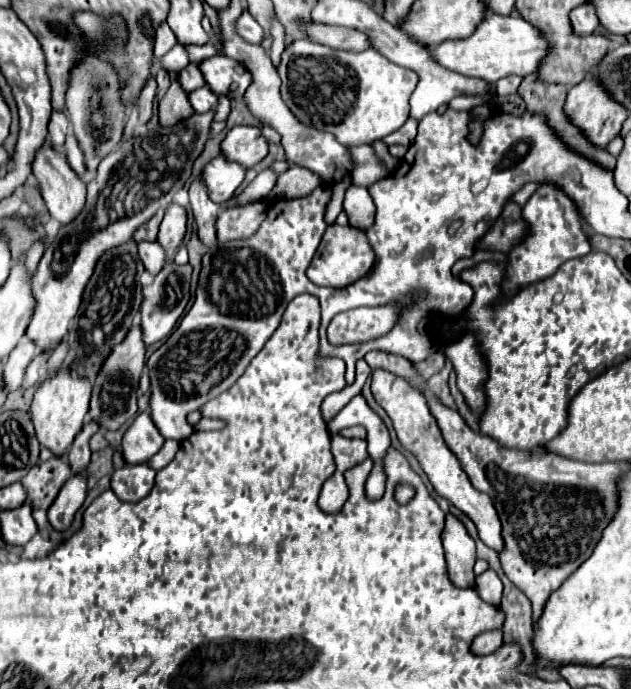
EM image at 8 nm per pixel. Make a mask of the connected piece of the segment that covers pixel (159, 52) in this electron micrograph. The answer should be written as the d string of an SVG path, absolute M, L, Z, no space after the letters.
M162 22L156 30L156 44L154 44L154 56L164 56L172 46L176 44L176 36L168 28L168 22Z

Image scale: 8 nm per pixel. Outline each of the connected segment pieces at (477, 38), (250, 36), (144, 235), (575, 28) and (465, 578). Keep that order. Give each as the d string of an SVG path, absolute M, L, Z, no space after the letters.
M486 14L486 18L476 26L472 36L458 40L444 40L436 48L432 48L430 54L446 70L458 72L462 76L482 78L490 84L496 84L500 78L510 74L526 76L536 72L540 68L540 60L546 54L546 50L548 42L524 18Z
M244 10L242 16L236 20L236 34L250 44L258 44L258 38L264 38L264 28L254 20L248 10Z
M160 210L158 214L154 214L152 218L150 218L150 222L146 222L144 226L140 226L140 230L136 230L136 242L140 242L140 240L156 240L156 234L158 234L158 226L160 226L160 222L162 222L162 218L164 218L164 210Z
M592 4L574 8L574 10L570 12L570 22L572 22L572 34L576 34L576 36L580 36L580 38L592 34L592 32L598 28L598 24L600 24Z
M446 516L442 544L446 552L450 582L458 588L472 588L476 578L472 570L476 562L476 548L474 548L474 540L470 538L464 524L456 516Z

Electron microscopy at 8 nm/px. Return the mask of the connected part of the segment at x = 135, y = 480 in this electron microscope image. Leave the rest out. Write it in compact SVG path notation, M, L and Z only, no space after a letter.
M130 464L112 472L112 490L122 502L140 502L154 486L156 470L148 464Z

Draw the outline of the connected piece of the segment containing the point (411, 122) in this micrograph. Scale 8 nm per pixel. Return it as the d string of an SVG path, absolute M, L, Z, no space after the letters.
M408 118L408 120L404 122L404 126L402 126L400 130L396 130L396 132L388 134L388 136L384 138L384 142L386 142L388 146L392 146L392 144L410 146L410 144L414 142L414 138L416 138L416 128L418 128L418 120Z

